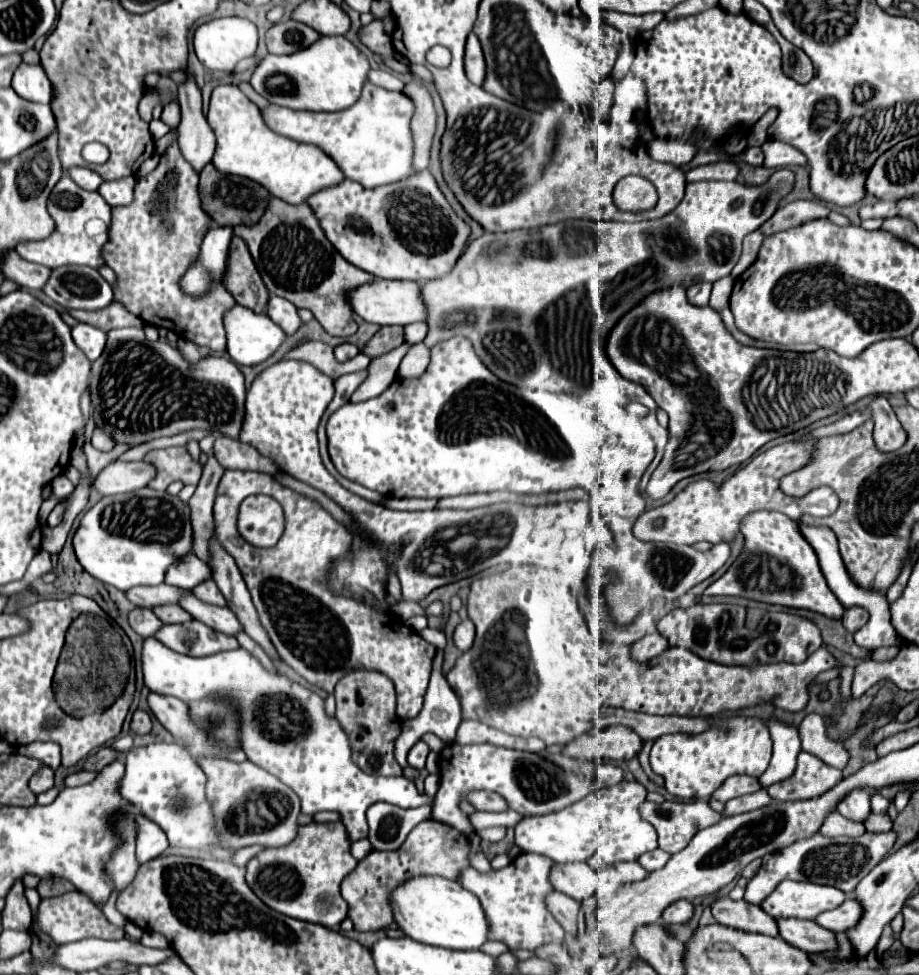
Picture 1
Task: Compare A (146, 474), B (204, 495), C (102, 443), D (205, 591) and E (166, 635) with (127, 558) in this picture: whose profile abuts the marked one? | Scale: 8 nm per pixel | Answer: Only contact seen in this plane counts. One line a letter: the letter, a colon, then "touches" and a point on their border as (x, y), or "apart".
A: touches (124, 493)
B: touches (191, 526)
C: apart
D: apart
E: apart

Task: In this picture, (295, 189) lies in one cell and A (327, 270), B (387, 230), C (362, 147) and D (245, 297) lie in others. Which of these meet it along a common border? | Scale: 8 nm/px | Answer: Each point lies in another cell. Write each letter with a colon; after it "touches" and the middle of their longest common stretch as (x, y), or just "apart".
A: touches (287, 202)
B: touches (323, 189)
C: touches (302, 142)
D: apart

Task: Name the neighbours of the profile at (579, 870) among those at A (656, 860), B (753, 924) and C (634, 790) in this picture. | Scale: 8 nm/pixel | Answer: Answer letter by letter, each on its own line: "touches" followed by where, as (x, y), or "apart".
A: apart
B: apart
C: touches (560, 862)

